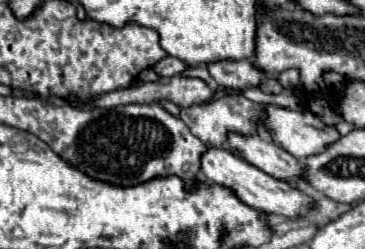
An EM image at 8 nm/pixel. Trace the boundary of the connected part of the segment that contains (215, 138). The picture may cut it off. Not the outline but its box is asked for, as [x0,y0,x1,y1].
[180,96,258,144]

